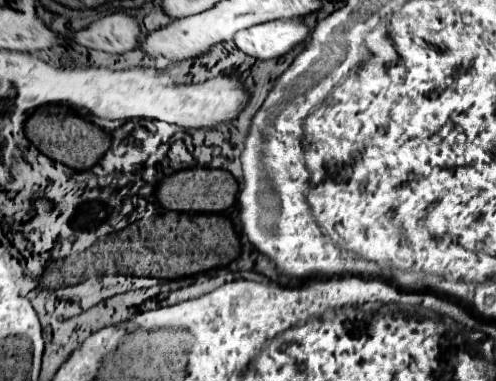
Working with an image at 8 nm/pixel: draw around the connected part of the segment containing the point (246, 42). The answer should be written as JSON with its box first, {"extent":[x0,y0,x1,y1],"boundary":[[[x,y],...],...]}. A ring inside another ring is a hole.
{"extent":[235,19,307,59],"boundary":[[[287,19],[287,21],[267,21],[253,25],[235,35],[235,45],[249,57],[273,59],[285,55],[291,47],[307,37],[307,25]]]}

